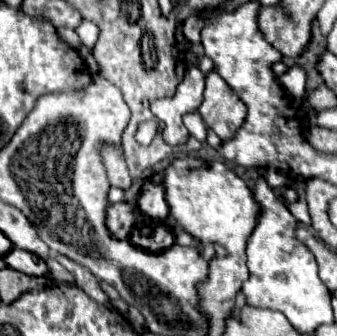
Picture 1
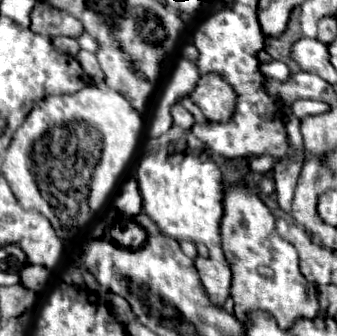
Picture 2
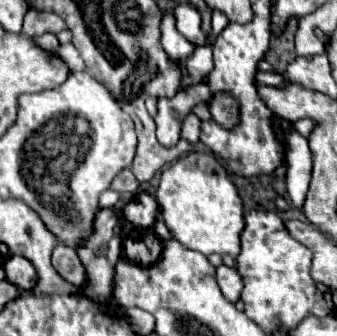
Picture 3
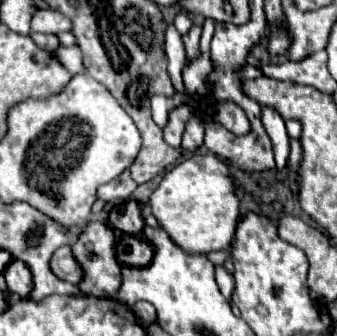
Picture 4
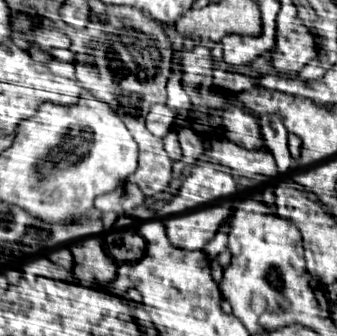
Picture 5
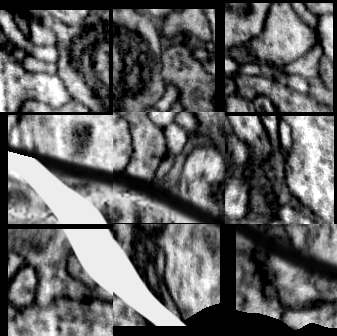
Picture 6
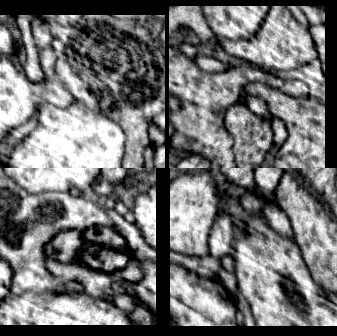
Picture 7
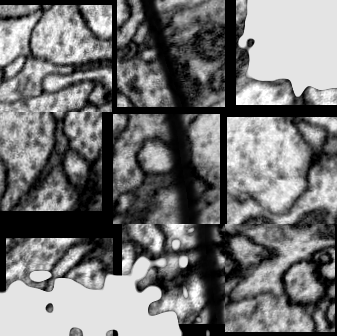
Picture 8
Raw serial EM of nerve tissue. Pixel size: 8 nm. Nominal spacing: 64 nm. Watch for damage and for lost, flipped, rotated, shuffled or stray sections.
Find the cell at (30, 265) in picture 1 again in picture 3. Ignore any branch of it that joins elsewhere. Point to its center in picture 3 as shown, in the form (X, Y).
(18, 271)

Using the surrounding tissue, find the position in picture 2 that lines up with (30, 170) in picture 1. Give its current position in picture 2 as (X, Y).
(49, 174)

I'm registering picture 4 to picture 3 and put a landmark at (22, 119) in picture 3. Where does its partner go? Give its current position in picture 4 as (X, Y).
(16, 127)

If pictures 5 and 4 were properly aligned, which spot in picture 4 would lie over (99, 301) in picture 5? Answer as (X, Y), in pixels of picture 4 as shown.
(107, 314)

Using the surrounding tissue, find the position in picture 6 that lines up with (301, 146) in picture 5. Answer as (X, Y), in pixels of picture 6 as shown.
(293, 136)

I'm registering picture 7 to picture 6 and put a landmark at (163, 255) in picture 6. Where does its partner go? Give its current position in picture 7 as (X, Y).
(129, 278)

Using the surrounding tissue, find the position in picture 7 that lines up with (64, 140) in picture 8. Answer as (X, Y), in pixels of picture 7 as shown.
(269, 159)

